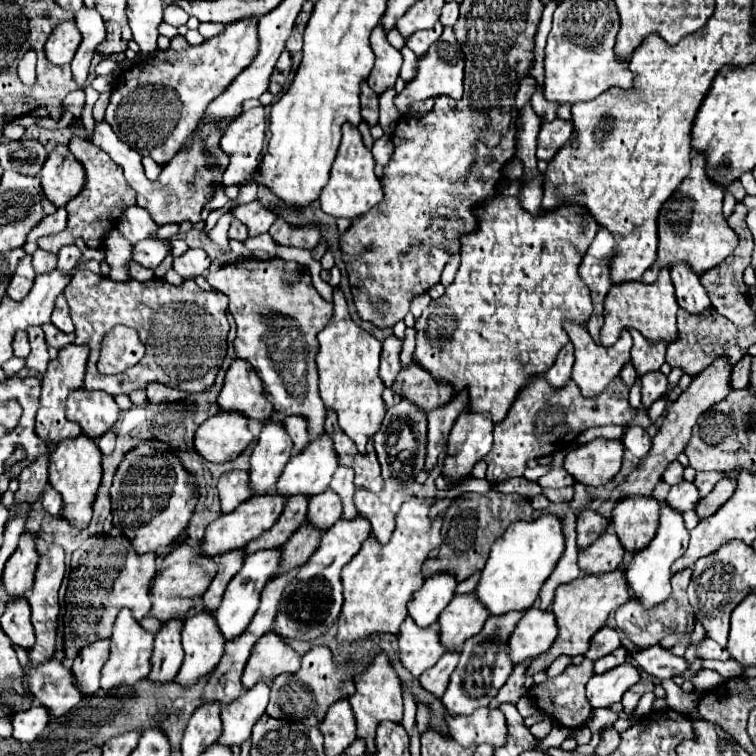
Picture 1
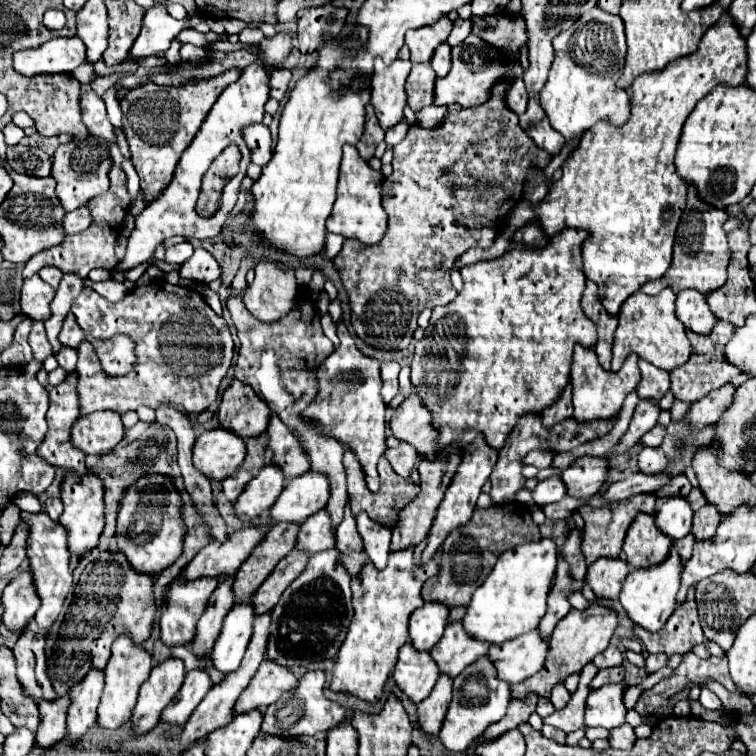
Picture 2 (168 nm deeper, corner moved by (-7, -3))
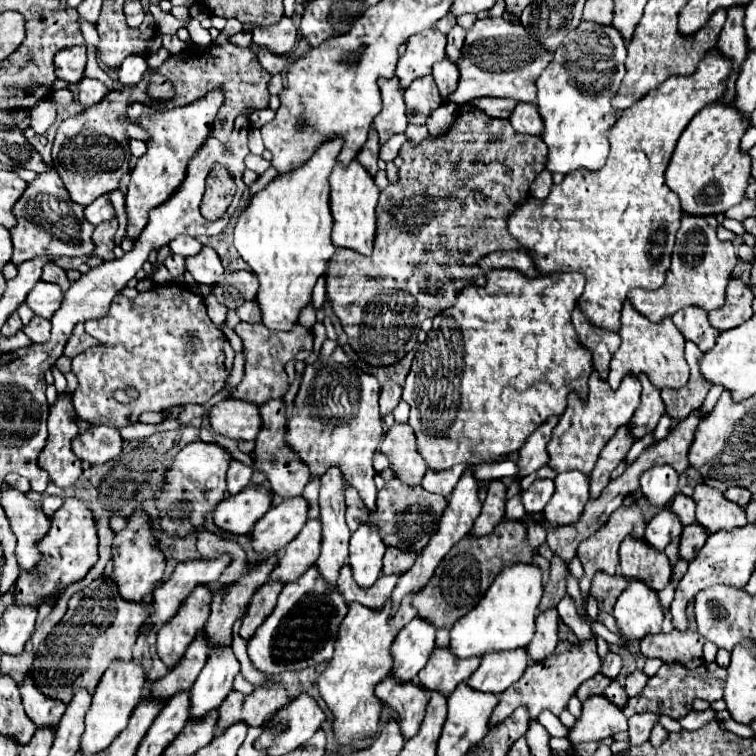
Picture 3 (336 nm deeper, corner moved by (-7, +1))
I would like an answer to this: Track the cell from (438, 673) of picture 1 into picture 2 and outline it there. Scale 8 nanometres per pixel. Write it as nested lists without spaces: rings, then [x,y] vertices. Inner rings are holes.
[[[440,675],[430,697],[418,705],[418,725],[424,733],[438,735],[450,701],[452,701],[452,679],[448,675]]]

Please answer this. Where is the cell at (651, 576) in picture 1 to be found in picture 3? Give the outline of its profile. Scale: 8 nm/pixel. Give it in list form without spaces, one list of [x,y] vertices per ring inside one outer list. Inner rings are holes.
[[[638,579],[628,581],[628,587],[620,593],[612,615],[626,643],[632,639],[640,641],[648,633],[660,633],[664,621],[658,591]]]

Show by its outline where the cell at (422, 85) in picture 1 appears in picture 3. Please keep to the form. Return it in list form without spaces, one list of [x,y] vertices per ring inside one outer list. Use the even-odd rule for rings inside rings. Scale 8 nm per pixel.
[[[502,17],[478,19],[472,29],[468,29],[462,53],[464,57],[458,61],[458,87],[448,95],[448,101],[456,105],[480,97],[508,97],[534,103],[536,79],[552,59],[552,53],[546,53],[546,49],[542,49],[542,45],[538,45],[522,25],[512,25]]]

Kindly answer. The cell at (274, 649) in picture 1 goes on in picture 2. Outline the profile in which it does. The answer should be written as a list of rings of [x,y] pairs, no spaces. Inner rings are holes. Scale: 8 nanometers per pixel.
[[[266,659],[258,667],[258,673],[252,677],[250,685],[242,691],[242,697],[238,697],[234,713],[266,709],[268,705],[276,703],[282,693],[296,689],[296,685],[298,679],[286,667],[280,667],[274,661]]]

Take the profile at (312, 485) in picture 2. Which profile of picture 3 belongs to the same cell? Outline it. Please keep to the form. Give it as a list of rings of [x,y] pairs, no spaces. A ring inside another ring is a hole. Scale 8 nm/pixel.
[[[304,497],[282,499],[282,503],[270,507],[266,515],[252,529],[252,547],[262,555],[270,557],[282,551],[308,521],[310,503]]]

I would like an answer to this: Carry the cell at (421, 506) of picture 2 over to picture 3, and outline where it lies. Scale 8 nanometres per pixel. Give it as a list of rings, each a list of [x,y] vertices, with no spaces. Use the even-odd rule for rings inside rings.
[[[388,547],[386,555],[384,555],[384,573],[404,573],[416,559],[416,551],[414,549],[400,549],[400,547]]]

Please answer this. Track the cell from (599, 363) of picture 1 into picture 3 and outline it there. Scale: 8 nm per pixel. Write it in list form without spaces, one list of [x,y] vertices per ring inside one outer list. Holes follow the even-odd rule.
[[[596,371],[590,373],[588,387],[590,389],[588,389],[586,401],[576,391],[570,391],[568,407],[562,413],[558,425],[554,427],[552,439],[548,443],[548,455],[550,455],[548,465],[554,467],[558,473],[578,469],[590,475],[596,465],[598,453],[602,451],[602,445],[606,445],[606,441],[616,433],[616,429],[626,425],[626,421],[630,421],[630,417],[634,415],[634,409],[638,407],[638,401],[640,401],[640,389],[642,389],[636,375],[630,375],[630,377],[626,375],[620,387],[614,391],[606,381],[598,377]]]

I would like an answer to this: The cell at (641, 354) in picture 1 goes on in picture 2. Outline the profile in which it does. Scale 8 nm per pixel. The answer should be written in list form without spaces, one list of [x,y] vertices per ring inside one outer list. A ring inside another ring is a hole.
[[[640,361],[638,365],[640,365],[640,371],[642,371],[642,381],[636,389],[638,397],[640,399],[654,397],[654,401],[660,401],[670,387],[670,375],[664,373],[662,369],[656,369],[648,361]]]

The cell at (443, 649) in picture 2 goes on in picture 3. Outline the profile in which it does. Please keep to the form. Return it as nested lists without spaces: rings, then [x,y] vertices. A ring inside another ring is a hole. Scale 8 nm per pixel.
[[[436,647],[422,673],[418,673],[418,681],[422,687],[436,689],[448,697],[458,683],[466,681],[474,669],[478,669],[478,665],[480,657],[460,659],[450,651],[450,647]]]

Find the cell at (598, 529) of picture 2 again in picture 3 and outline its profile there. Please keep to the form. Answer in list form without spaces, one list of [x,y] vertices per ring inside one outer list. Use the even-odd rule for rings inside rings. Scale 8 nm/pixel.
[[[632,503],[630,507],[624,507],[624,505],[618,507],[618,509],[610,515],[610,519],[606,521],[606,525],[602,525],[602,529],[598,529],[598,533],[594,533],[594,537],[588,537],[586,541],[582,541],[582,545],[578,547],[578,557],[580,557],[580,561],[582,561],[582,565],[584,565],[584,577],[582,577],[582,581],[580,581],[580,589],[582,589],[582,595],[584,595],[584,597],[588,595],[592,575],[594,575],[598,569],[602,569],[602,571],[606,571],[606,573],[616,573],[616,569],[618,569],[618,547],[620,547],[622,539],[624,539],[626,535],[630,535],[630,533],[636,535],[636,537],[642,537],[644,531],[646,531],[646,519],[644,519],[644,515],[642,515],[642,509],[640,509],[636,503]]]

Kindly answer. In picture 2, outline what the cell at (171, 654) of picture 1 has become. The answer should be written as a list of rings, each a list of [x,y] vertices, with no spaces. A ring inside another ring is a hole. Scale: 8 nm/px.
[[[168,659],[152,669],[146,685],[142,685],[138,695],[138,705],[132,713],[134,735],[144,735],[160,721],[162,709],[174,699],[182,687],[186,669],[180,659]]]

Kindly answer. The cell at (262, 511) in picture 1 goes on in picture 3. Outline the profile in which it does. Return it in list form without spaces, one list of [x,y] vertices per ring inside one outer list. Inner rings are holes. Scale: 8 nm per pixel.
[[[222,553],[218,559],[182,561],[174,569],[174,573],[170,575],[168,583],[164,581],[158,589],[154,589],[154,593],[152,593],[154,613],[150,615],[150,621],[146,621],[146,625],[148,623],[150,625],[164,625],[170,617],[174,617],[174,613],[178,611],[182,601],[190,595],[190,591],[196,585],[214,583],[230,563],[232,563],[230,553]]]

